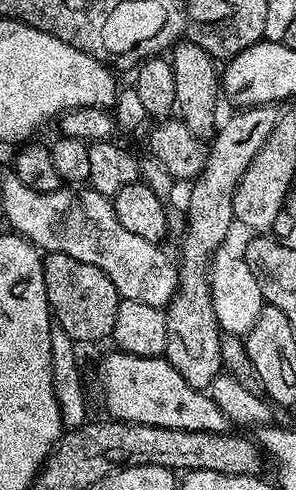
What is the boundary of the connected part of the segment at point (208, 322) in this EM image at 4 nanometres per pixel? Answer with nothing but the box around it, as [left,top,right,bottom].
[164,105,280,391]

